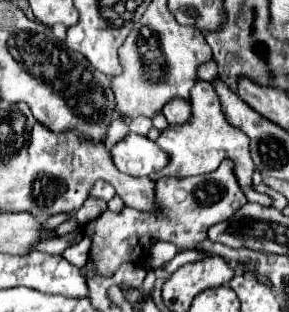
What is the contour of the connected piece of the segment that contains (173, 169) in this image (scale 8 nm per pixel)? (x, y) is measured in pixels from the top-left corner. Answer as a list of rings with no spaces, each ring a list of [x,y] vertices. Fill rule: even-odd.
[[[198,82],[190,94],[190,104],[192,104],[192,120],[182,126],[170,126],[166,132],[160,134],[156,144],[168,154],[170,162],[164,170],[152,174],[150,178],[156,182],[158,178],[164,176],[174,176],[174,178],[188,178],[188,176],[198,176],[198,174],[208,174],[214,172],[222,160],[232,160],[234,162],[234,176],[240,186],[250,186],[252,184],[252,172],[254,172],[254,162],[248,154],[246,146],[246,136],[242,130],[234,130],[230,126],[220,110],[220,100],[208,82]]]

